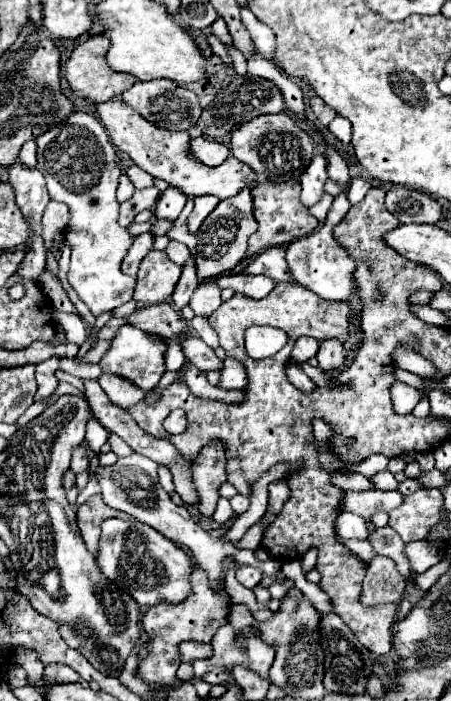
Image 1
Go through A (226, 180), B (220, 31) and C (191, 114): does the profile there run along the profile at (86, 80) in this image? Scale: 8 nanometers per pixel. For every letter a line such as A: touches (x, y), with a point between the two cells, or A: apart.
A: touches (107, 100)
B: apart
C: touches (129, 87)

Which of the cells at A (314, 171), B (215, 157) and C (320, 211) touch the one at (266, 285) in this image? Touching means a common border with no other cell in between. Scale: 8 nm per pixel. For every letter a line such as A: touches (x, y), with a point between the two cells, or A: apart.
A: apart
B: apart
C: apart

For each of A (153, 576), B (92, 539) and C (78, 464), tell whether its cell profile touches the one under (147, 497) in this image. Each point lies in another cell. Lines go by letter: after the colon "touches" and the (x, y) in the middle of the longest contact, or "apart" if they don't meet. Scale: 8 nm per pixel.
A: touches (160, 532)
B: touches (115, 508)
C: touches (89, 459)

